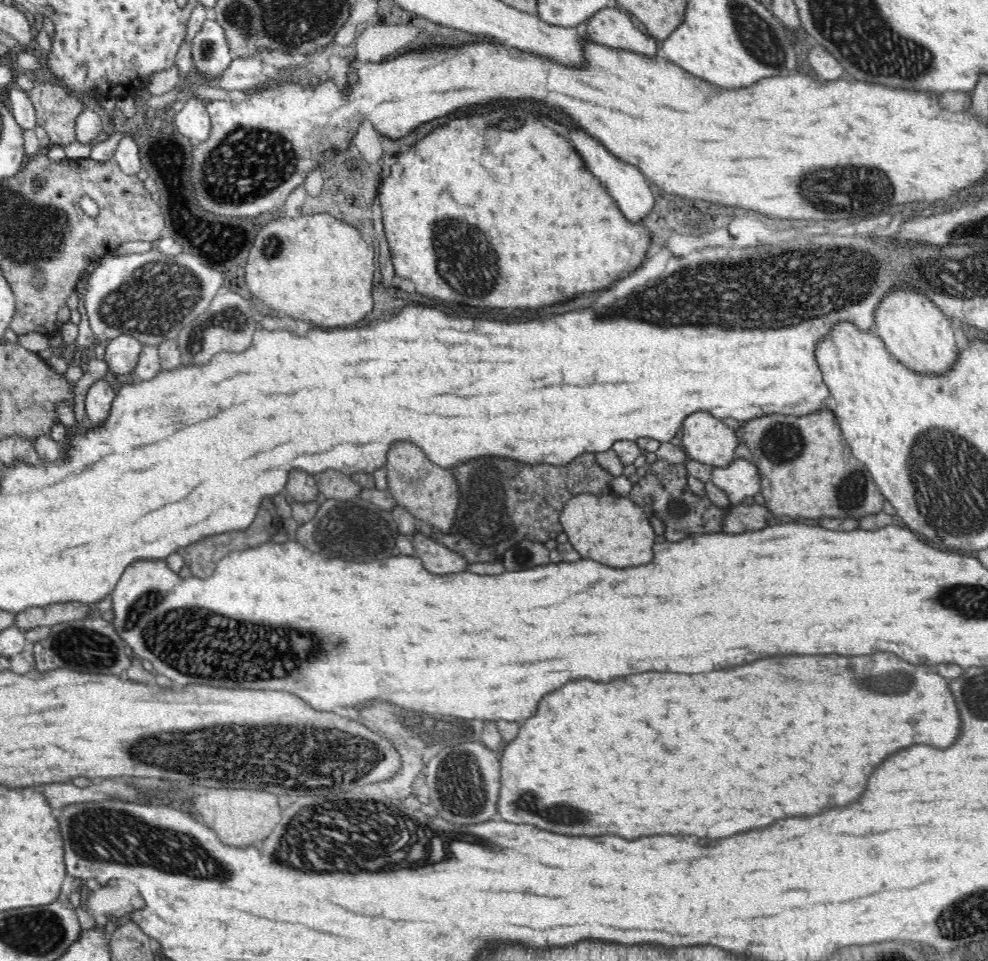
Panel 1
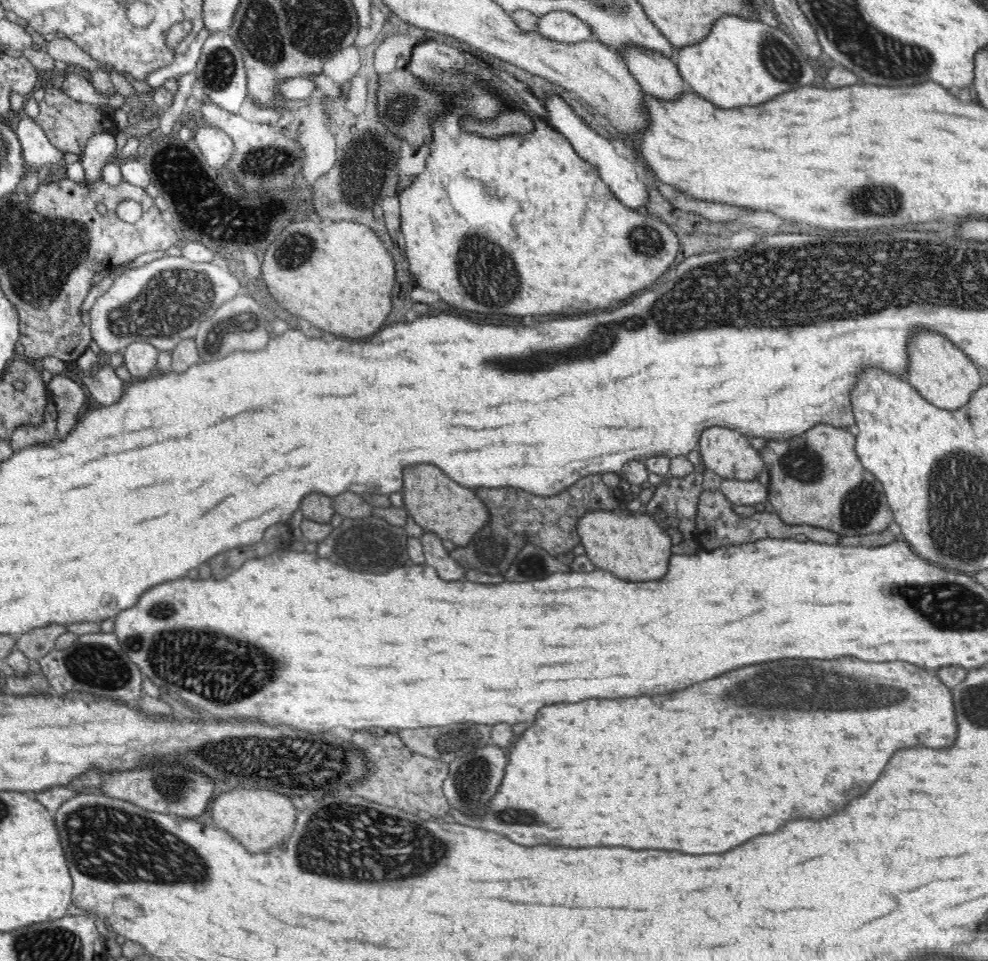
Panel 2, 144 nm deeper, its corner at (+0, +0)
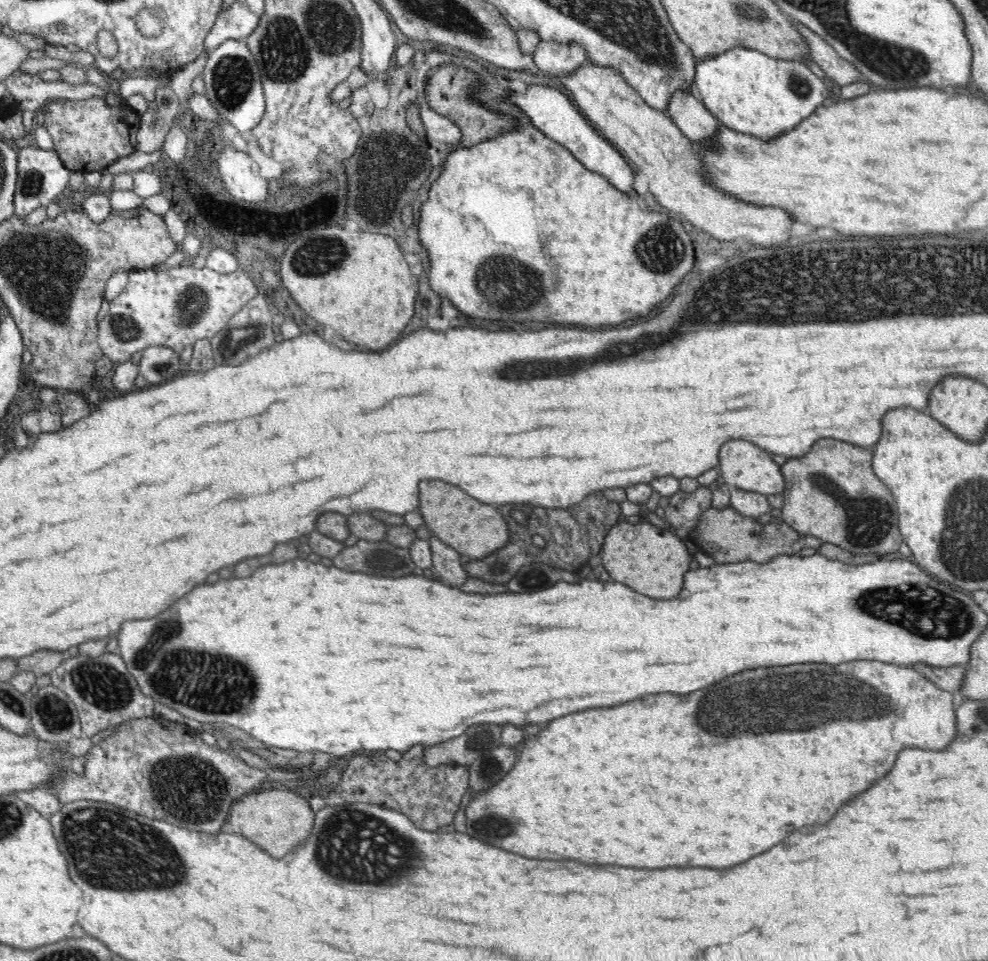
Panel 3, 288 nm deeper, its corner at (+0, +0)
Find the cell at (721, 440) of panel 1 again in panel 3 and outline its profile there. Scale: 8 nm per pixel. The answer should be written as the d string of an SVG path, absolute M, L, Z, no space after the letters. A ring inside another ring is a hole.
M734 442L726 444L726 448L720 448L718 452L718 462L720 462L720 474L722 480L736 490L746 490L762 496L780 496L786 494L786 480L782 476L782 470L778 464L770 458L770 454L750 442Z

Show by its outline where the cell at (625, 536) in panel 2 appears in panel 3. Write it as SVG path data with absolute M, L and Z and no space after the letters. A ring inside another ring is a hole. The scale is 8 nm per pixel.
M652 524L614 526L604 544L604 568L610 572L612 580L640 594L654 594L654 598L670 598L670 594L682 592L684 574L692 566L692 560L694 556L676 532L658 530Z

